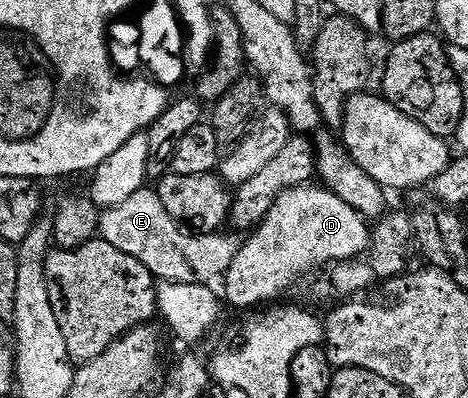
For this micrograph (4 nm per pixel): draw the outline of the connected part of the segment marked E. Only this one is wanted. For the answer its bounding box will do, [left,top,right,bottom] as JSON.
[98,188,240,285]

